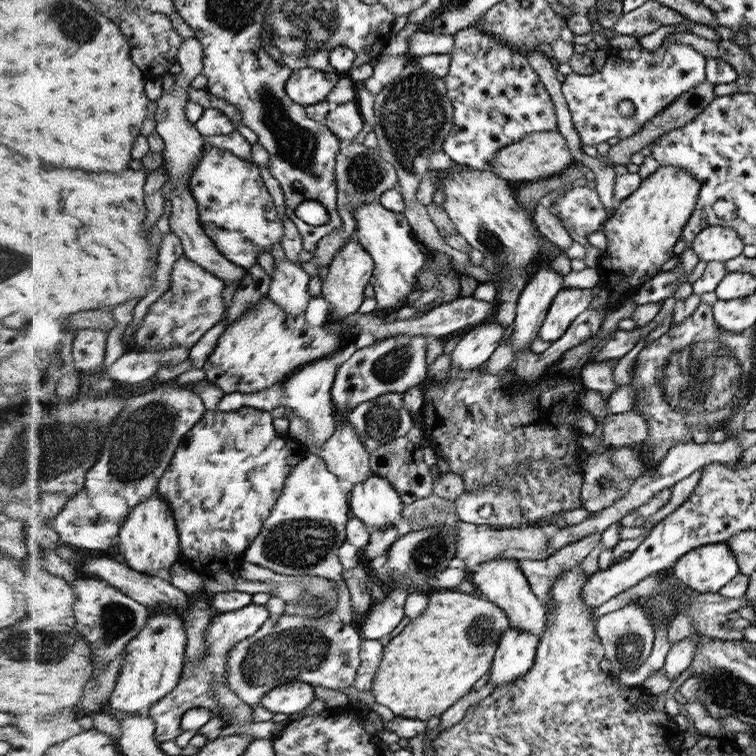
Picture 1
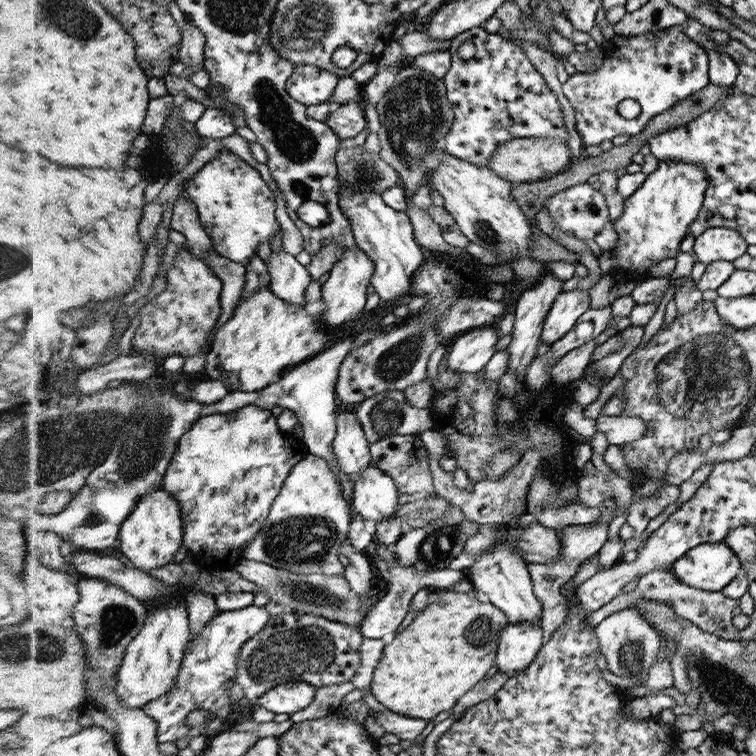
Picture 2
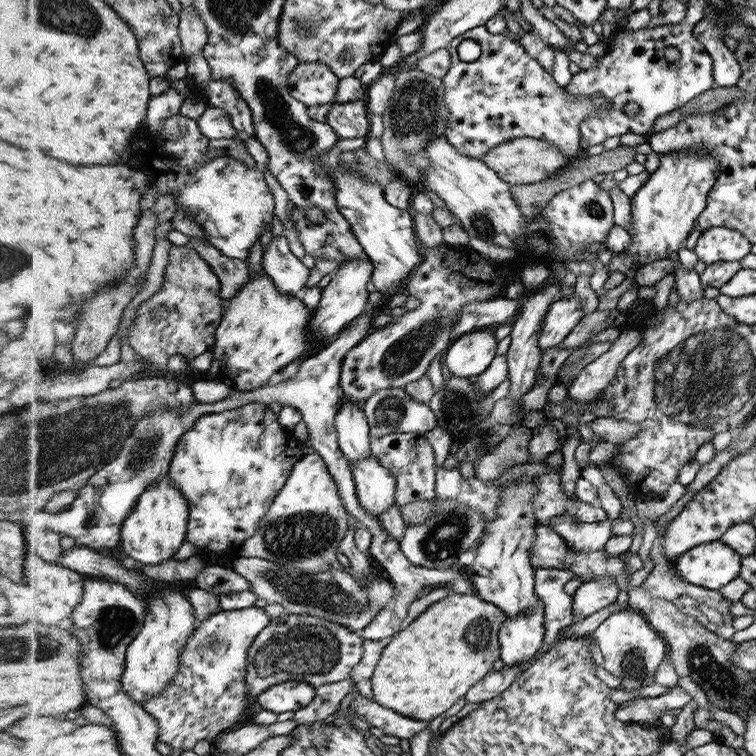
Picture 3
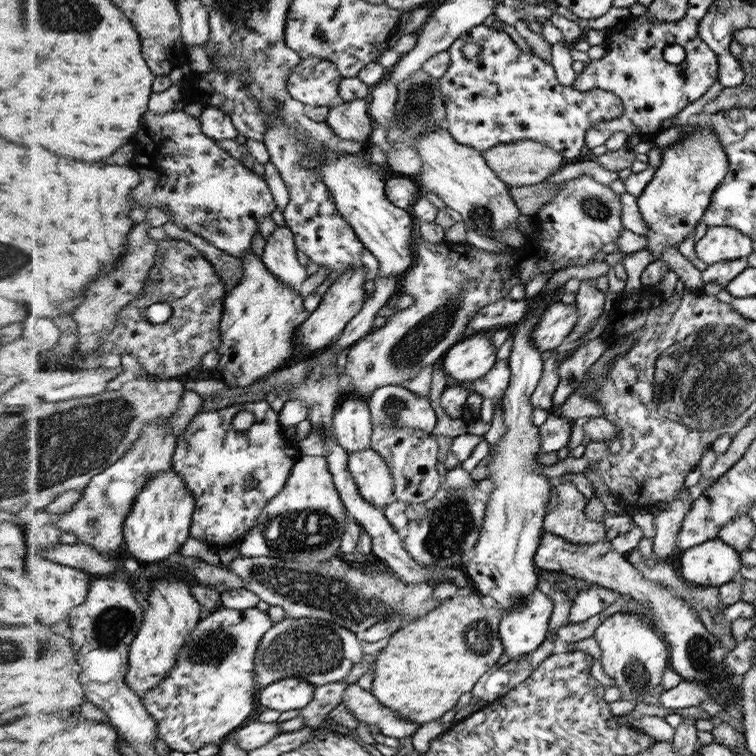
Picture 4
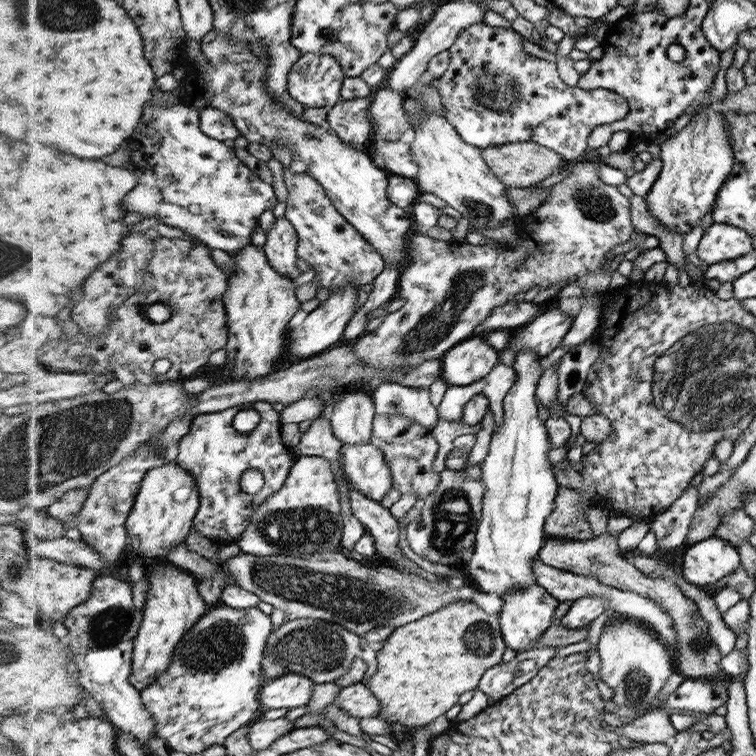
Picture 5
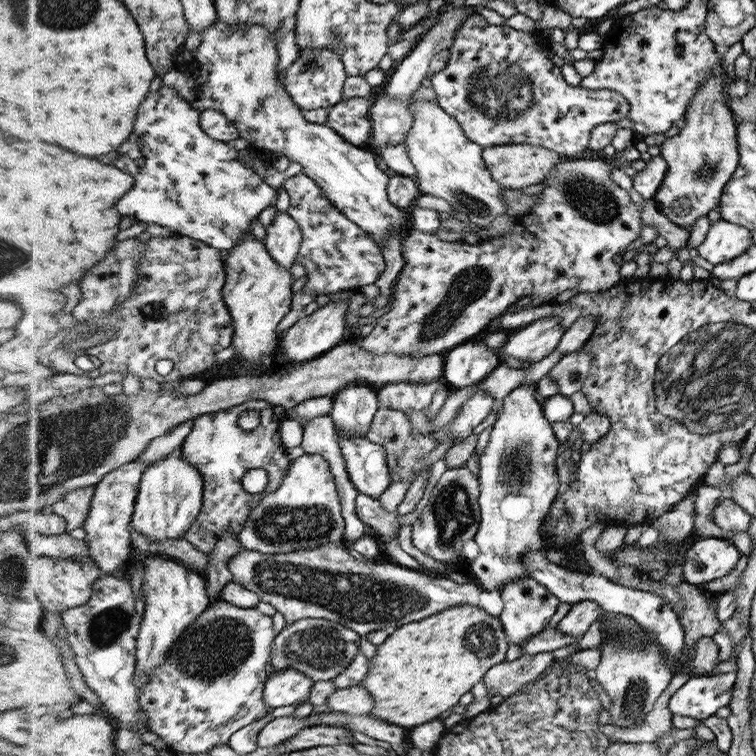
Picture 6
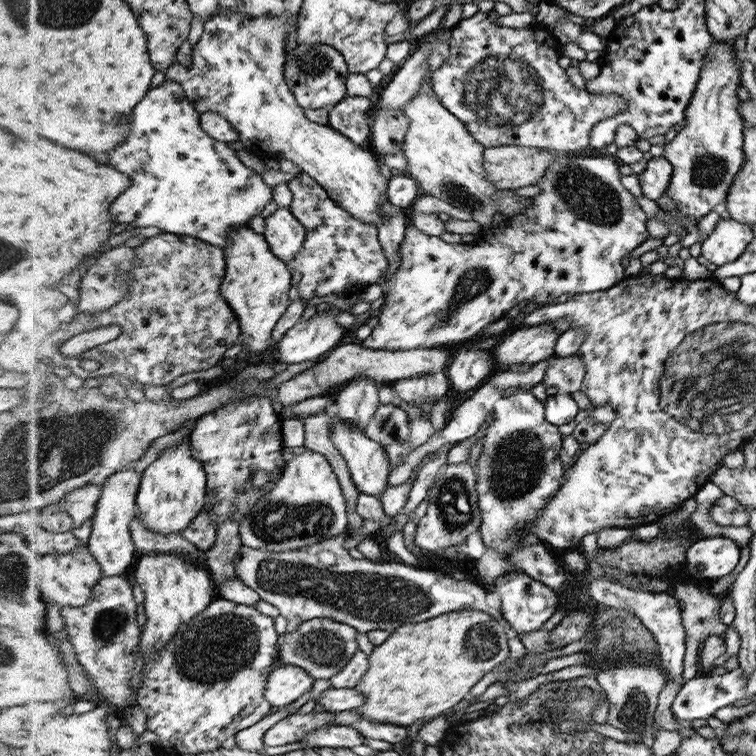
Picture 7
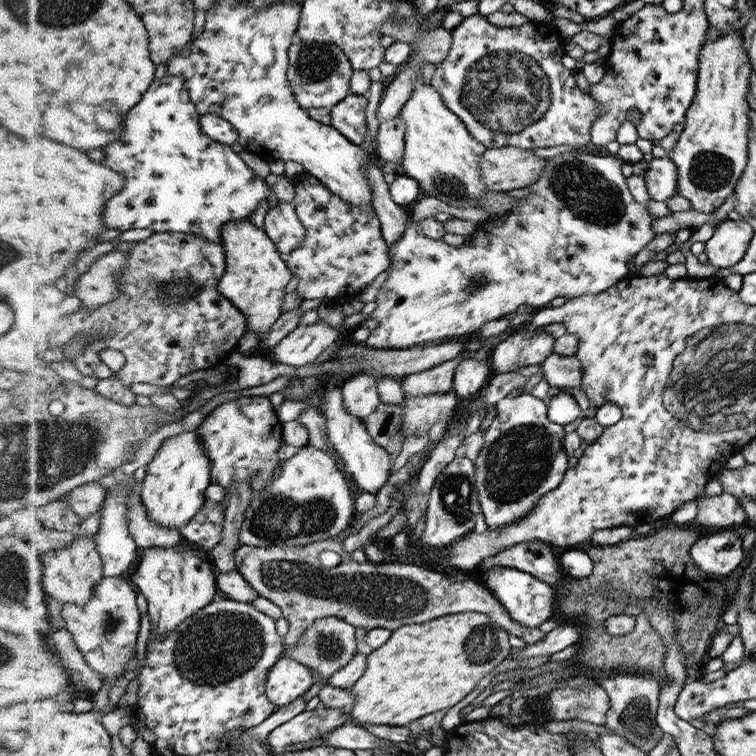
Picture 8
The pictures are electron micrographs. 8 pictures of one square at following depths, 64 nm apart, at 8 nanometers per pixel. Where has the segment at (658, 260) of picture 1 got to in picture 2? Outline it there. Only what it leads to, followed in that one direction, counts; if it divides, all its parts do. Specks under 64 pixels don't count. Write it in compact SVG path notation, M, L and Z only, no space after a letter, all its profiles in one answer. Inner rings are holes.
M672 160L659 161L657 169L646 177L646 180L640 185L640 189L626 199L622 216L609 226L617 232L616 246L610 250L612 258L616 262L617 272L613 273L616 283L626 278L639 283L640 280L645 278L645 271L655 266L657 262L663 262L664 259L668 258L676 258L676 255L680 252L678 249L680 242L688 234L688 227L695 222L695 218L702 208L708 183L709 180L701 166L688 164L687 162L673 162Z

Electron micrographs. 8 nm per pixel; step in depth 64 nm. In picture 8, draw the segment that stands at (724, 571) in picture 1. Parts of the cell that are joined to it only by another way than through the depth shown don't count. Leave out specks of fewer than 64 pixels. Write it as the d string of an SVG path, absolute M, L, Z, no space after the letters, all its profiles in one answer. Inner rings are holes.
M721 528L716 534L712 533L702 538L695 546L692 546L691 557L702 572L707 572L708 574L730 574L744 560L742 539L734 531Z

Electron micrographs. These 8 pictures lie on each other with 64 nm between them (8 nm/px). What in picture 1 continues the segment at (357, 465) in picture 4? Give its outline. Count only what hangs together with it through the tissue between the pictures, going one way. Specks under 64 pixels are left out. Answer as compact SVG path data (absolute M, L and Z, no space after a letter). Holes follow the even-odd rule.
M376 474L364 482L354 484L351 509L364 525L384 529L402 520L402 500L385 478Z

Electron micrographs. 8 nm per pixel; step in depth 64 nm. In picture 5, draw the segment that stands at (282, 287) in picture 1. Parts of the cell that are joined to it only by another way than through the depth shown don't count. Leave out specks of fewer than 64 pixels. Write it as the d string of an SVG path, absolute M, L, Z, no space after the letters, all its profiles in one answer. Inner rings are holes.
M285 216L276 219L269 232L268 242L264 246L265 251L276 272L287 276L293 282L300 276L300 270L296 266L296 246L299 246L299 235L295 225Z

